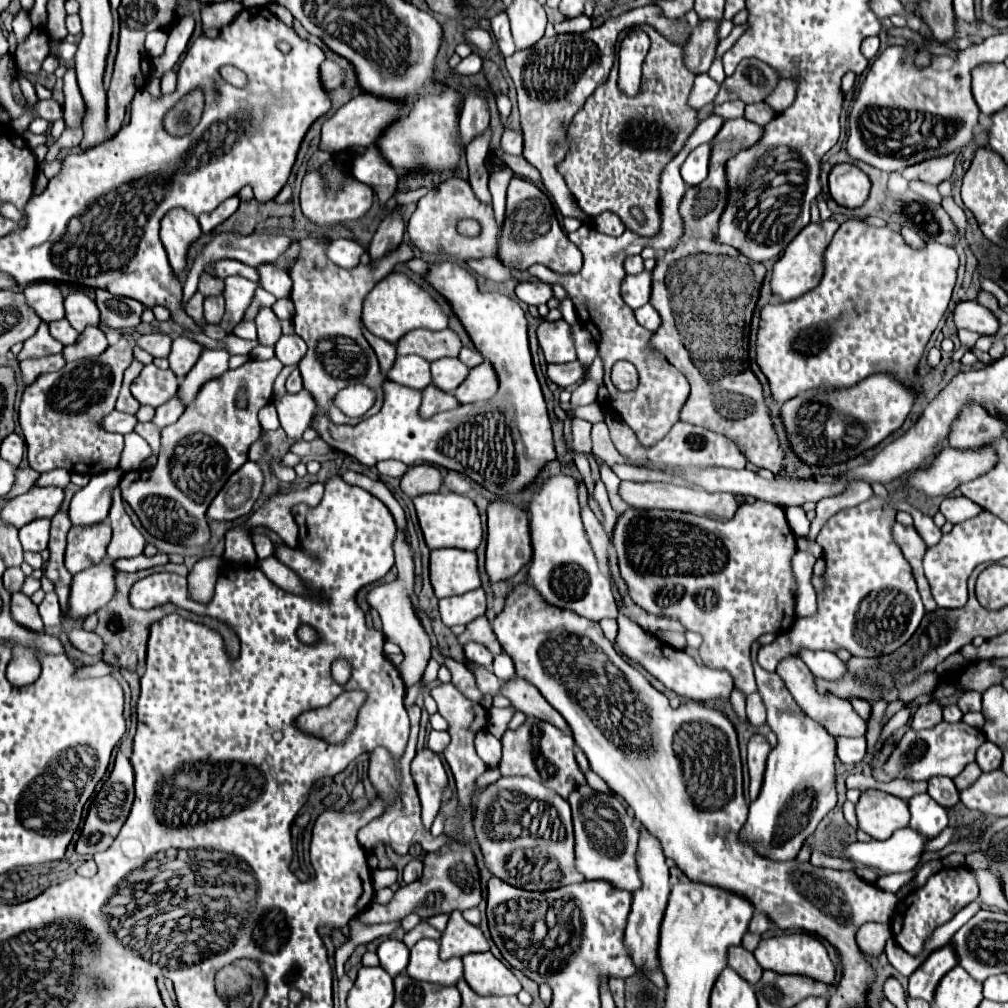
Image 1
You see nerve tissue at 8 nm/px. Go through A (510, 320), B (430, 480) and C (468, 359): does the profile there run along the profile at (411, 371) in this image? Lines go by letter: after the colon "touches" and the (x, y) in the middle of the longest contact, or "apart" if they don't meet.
A: touches (404, 385)
B: apart
C: apart

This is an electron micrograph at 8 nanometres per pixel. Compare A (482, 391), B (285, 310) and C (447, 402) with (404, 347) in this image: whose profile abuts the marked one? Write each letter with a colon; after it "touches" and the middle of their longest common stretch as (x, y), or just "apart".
A: apart
B: apart
C: apart

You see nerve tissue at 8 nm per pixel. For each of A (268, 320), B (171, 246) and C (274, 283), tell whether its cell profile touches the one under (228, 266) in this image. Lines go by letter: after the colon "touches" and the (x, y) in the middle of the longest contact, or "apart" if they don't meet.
A: apart
B: apart
C: touches (256, 274)

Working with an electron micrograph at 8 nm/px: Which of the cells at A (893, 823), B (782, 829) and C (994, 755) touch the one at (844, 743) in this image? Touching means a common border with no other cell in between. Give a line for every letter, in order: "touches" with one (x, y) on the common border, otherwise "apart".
A: apart
B: touches (836, 745)
C: apart

